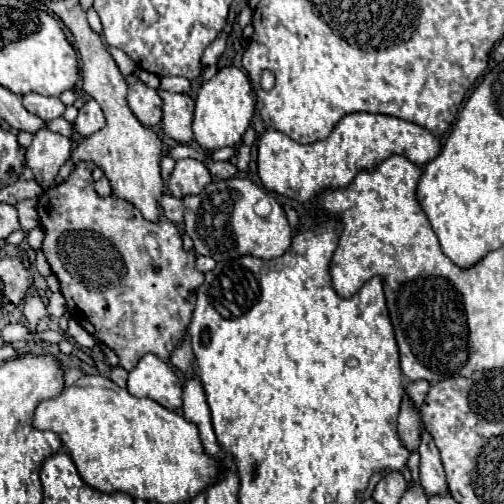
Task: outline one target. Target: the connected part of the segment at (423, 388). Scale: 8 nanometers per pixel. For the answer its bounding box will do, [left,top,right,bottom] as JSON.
[405,380,429,404]

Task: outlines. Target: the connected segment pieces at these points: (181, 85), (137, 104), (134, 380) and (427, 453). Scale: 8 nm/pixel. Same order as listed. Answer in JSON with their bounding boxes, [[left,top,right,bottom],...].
[[161,76,191,92],[127,70,163,126],[127,354,183,410],[419,428,449,496]]

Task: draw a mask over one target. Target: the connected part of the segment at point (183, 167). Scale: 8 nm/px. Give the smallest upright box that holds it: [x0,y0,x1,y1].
[169,158,211,196]

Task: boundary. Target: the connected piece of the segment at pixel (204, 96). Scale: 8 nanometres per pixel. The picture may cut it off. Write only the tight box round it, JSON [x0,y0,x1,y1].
[193,66,255,150]

